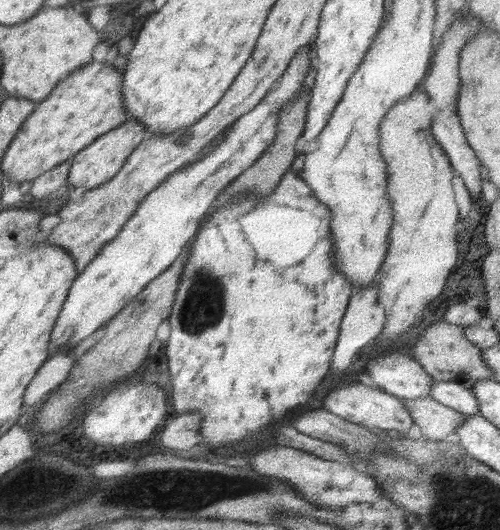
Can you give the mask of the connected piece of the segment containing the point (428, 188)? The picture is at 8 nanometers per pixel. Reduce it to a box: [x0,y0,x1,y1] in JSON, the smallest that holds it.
[378,88,459,353]

